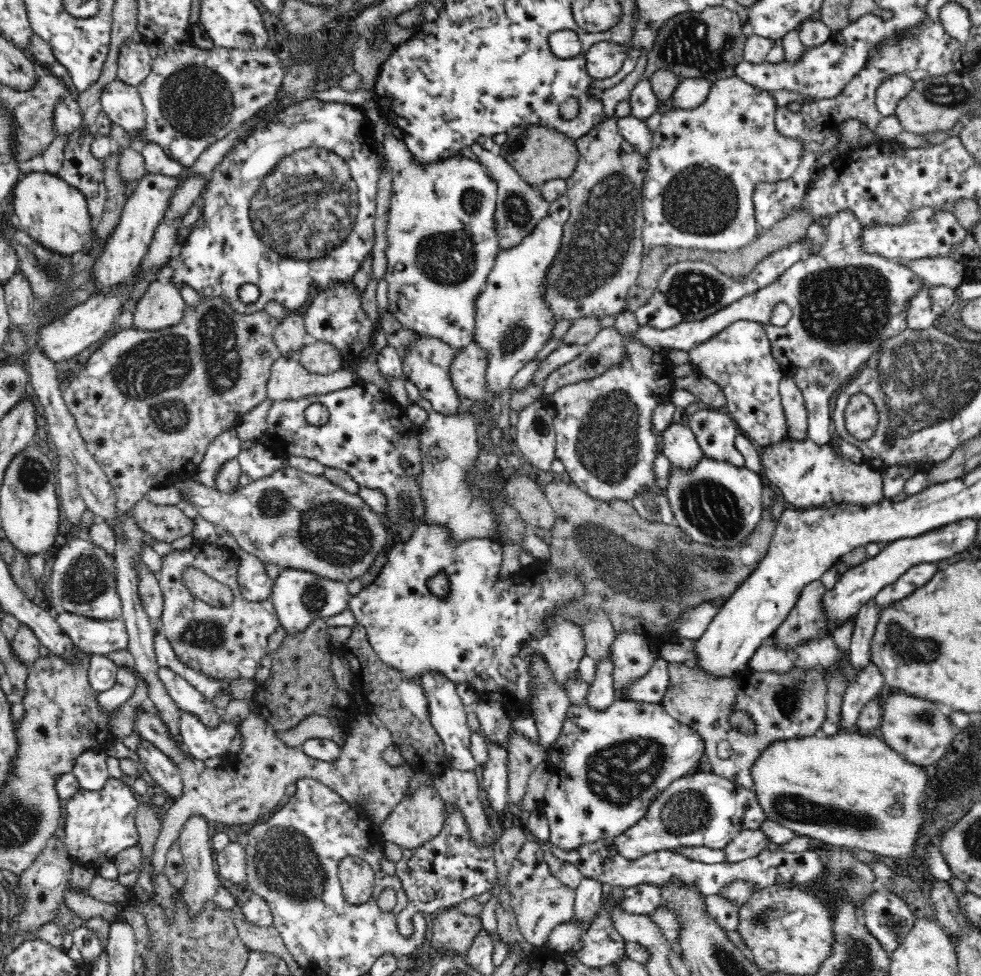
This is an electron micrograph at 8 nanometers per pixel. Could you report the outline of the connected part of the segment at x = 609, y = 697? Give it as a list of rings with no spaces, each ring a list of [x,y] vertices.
[[[602,659],[596,665],[596,678],[588,690],[588,696],[584,698],[584,705],[595,712],[604,712],[616,701],[614,696],[614,681],[612,678],[612,659]]]

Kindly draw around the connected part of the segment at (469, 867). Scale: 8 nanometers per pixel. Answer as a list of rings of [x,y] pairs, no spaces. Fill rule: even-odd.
[[[450,813],[446,824],[434,840],[428,841],[416,852],[406,850],[396,864],[396,878],[406,893],[407,904],[397,916],[401,934],[412,934],[412,917],[416,914],[434,914],[442,908],[454,907],[462,900],[480,896],[497,882],[497,867],[493,848],[479,850],[468,835],[468,827],[460,813]]]

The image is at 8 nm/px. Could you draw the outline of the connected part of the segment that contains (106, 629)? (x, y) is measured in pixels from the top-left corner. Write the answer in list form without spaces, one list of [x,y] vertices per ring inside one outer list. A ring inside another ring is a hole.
[[[60,611],[55,619],[62,633],[66,633],[74,646],[84,652],[107,655],[128,648],[129,638],[122,618],[96,620]]]

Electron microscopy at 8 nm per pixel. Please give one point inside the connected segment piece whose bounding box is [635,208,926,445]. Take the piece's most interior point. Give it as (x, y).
(846, 304)

